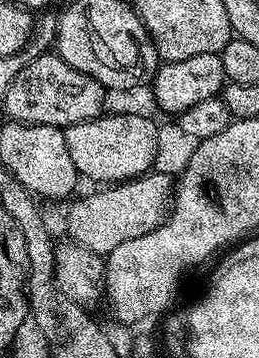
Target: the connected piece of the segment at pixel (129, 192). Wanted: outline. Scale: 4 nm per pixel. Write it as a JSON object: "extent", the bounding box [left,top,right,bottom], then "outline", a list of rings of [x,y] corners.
{"extent":[66,170,176,257],"outline":[[[151,170],[136,179],[94,189],[98,191],[92,192],[87,199],[72,204],[70,216],[66,219],[66,227],[70,230],[69,238],[93,251],[95,255],[105,257],[112,249],[116,249],[116,245],[144,237],[144,233],[156,230],[166,222],[176,199],[175,180],[170,180],[164,172],[158,170]]]}

